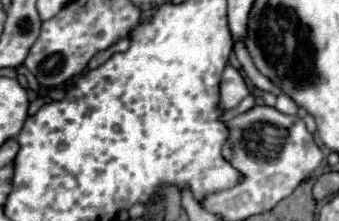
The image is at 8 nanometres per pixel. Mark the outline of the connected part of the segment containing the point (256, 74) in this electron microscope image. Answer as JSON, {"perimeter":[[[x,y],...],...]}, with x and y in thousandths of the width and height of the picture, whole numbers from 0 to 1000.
{"perimeter":[[[696,195],[696,204],[690,204],[690,240],[696,240],[696,258],[702,258],[708,294],[714,294],[714,321],[726,330],[726,348],[732,348],[761,403],[791,412],[791,421],[808,421],[808,430],[832,430],[832,403],[814,394],[814,385],[802,385],[802,367],[791,367],[791,348],[779,348],[779,339],[743,294],[743,267],[737,267],[737,249],[732,249],[732,231],[720,222],[714,195]]]}

